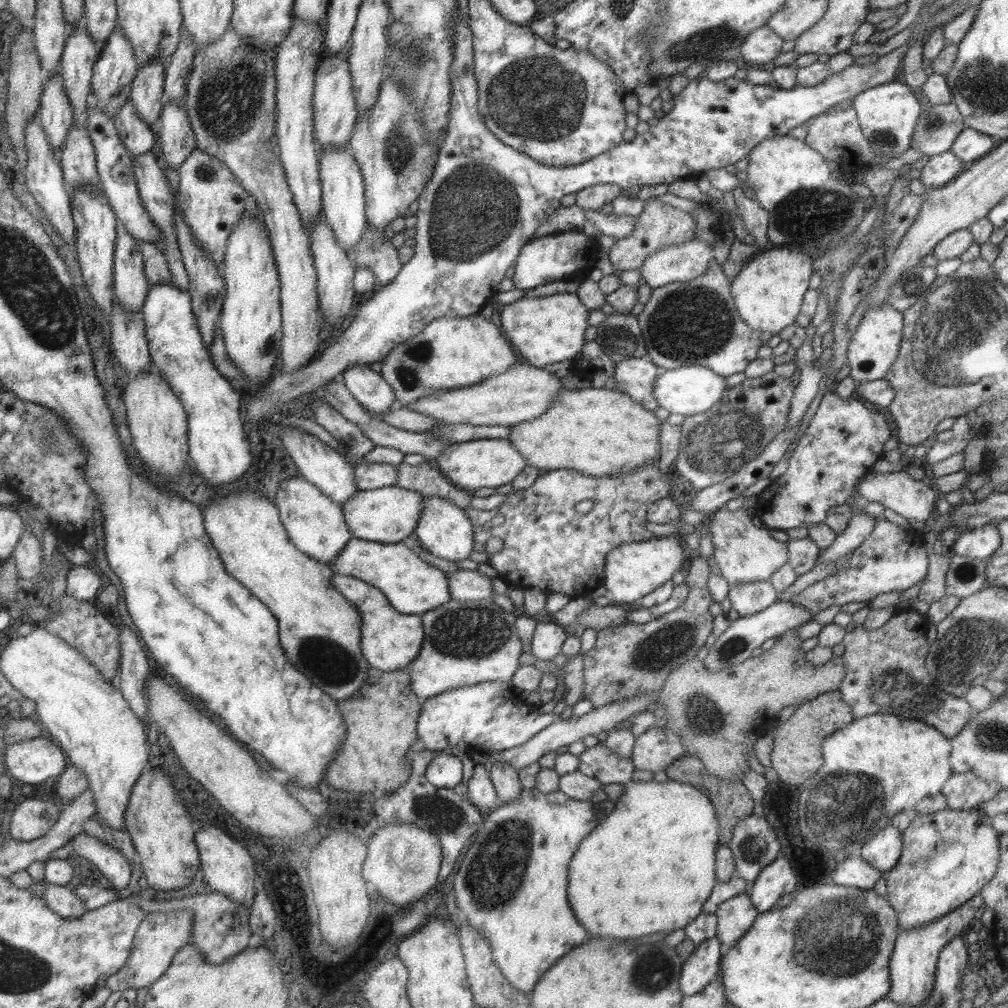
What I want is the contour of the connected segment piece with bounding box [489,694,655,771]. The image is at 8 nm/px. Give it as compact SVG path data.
M640 694L640 696L636 696L636 700L624 700L623 702L610 703L604 705L603 707L593 708L582 717L569 718L564 716L555 720L552 724L550 724L550 726L544 728L541 732L538 732L538 734L534 735L524 744L506 750L489 753L489 755L490 757L493 756L496 763L509 764L511 767L514 767L519 771L522 767L527 767L533 762L538 762L538 759L541 756L548 754L548 752L552 752L552 750L555 751L561 746L569 746L572 742L583 741L585 738L595 739L598 734L614 729L615 726L620 724L620 722L630 718L633 714L643 712L643 710L646 710L652 702L655 702L654 698Z

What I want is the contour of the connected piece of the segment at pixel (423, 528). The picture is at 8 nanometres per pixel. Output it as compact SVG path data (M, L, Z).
M439 496L423 498L423 507L413 532L427 552L448 561L464 561L470 557L474 549L473 522L465 513L465 509Z

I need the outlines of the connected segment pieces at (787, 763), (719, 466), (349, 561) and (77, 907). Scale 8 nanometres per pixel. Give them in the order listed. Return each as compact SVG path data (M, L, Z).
M839 691L826 692L799 704L793 715L783 724L777 726L774 734L774 747L770 755L772 767L778 773L779 780L791 785L806 784L820 766L822 766L821 744L838 728L854 720L852 707L844 702Z
M772 370L758 378L747 378L737 386L726 387L722 398L713 407L692 416L685 416L680 425L679 455L672 469L689 480L697 490L732 476L743 464L754 460L770 441L785 430L795 386L795 377L784 378Z
M352 537L336 557L330 568L340 575L354 576L380 589L388 602L401 614L424 615L425 612L452 600L448 576L442 570L426 563L402 541L377 543Z
M41 881L45 886L45 891L42 898L56 914L63 917L75 918L82 916L86 911L84 901L77 895L71 886L50 884L49 882Z

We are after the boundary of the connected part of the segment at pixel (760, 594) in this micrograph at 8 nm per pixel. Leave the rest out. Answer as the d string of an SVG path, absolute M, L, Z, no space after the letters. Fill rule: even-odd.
M762 580L762 582L730 586L728 598L731 607L738 612L740 617L744 617L752 616L763 608L774 604L778 600L778 594L769 580Z

